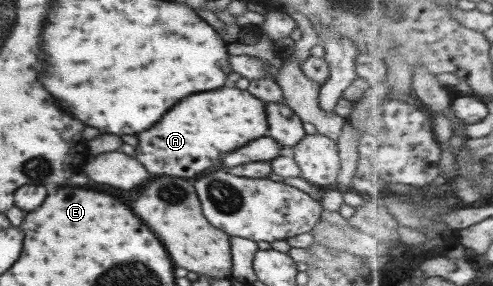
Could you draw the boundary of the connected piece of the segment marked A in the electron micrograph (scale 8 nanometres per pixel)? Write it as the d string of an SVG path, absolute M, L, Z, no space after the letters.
M219 88L207 94L191 94L167 110L155 126L137 134L135 150L139 152L135 152L135 160L143 164L149 174L191 178L217 166L223 154L241 148L249 140L265 136L265 118L264 102L245 90Z

